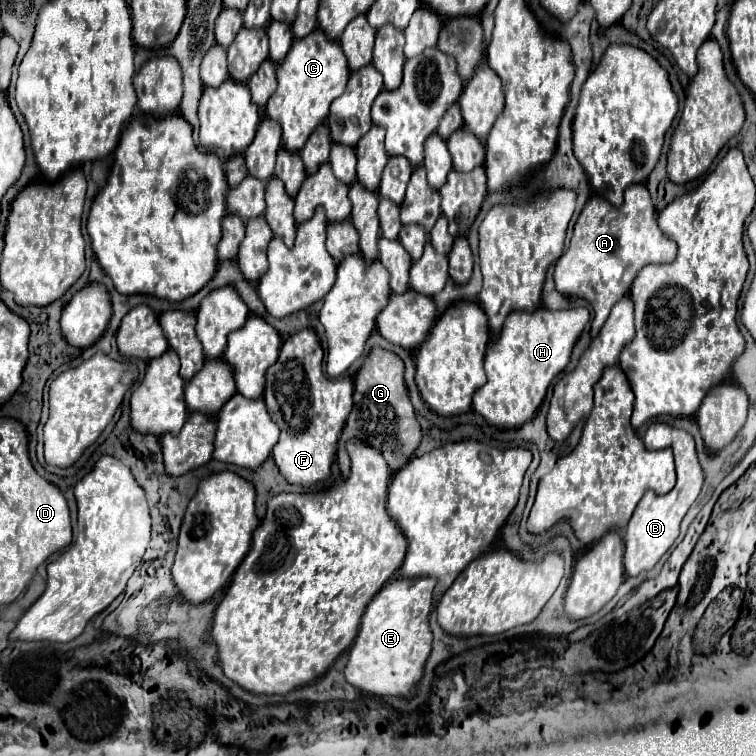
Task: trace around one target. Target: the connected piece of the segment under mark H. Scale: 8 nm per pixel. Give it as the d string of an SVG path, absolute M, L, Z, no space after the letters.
M542 304L534 312L510 312L500 336L488 344L484 370L488 382L474 392L472 408L498 428L520 428L542 404L550 382L564 370L570 352L590 314L586 308L546 310Z

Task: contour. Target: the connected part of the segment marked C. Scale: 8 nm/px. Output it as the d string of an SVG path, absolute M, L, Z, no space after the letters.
M314 30L306 38L294 40L292 50L286 54L284 62L276 68L278 88L266 104L266 114L280 122L284 148L296 152L308 140L308 134L326 120L330 104L344 92L350 68L336 40L330 40L322 30Z

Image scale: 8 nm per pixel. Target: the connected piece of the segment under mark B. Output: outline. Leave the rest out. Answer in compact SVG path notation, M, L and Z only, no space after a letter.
M654 422L646 430L644 444L648 450L664 450L664 448L672 450L678 480L676 480L676 486L668 494L656 496L653 490L648 490L642 496L642 500L638 502L638 506L624 530L624 548L626 548L624 550L624 568L626 568L628 576L638 576L642 570L654 568L658 564L658 560L668 552L668 548L678 538L678 530L680 530L680 522L682 522L684 514L698 498L700 488L704 484L704 474L702 474L702 468L700 468L700 462L696 456L694 438L688 432L672 428L662 422Z

